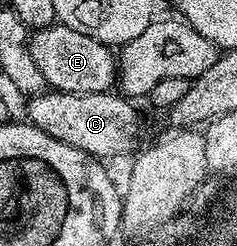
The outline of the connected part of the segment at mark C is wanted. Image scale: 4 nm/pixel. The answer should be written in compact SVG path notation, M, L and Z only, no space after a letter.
M51 90L34 95L28 102L31 103L27 106L26 121L53 136L53 140L73 144L73 148L81 148L81 152L100 160L115 158L118 154L130 155L136 149L139 114L135 111L136 103L122 93L65 94L61 90Z

